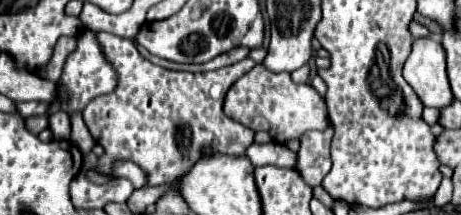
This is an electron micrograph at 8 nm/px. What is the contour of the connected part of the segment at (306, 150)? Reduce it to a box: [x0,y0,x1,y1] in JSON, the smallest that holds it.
[297,126,333,186]

